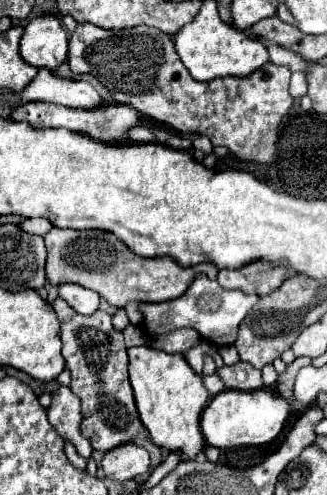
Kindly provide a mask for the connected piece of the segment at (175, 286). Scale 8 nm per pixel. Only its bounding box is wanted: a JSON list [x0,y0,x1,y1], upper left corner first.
[44,227,218,307]

